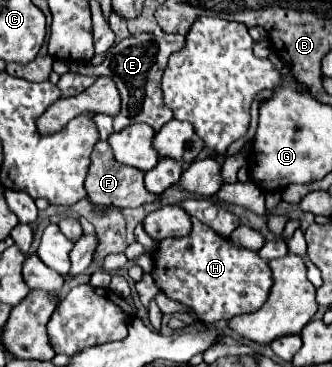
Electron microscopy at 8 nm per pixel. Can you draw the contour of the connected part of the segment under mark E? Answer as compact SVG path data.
M133 34L113 44L99 66L93 66L91 62L71 62L69 70L85 76L95 76L95 78L109 76L117 84L117 90L121 94L121 110L113 118L113 126L117 132L137 122L145 122L153 130L159 130L163 124L167 124L173 118L173 114L167 110L167 106L161 100L161 90L159 90L161 74L163 74L163 68L167 66L169 54L173 54L175 50L181 50L183 42L185 42L185 36L181 34L163 34L163 36Z

